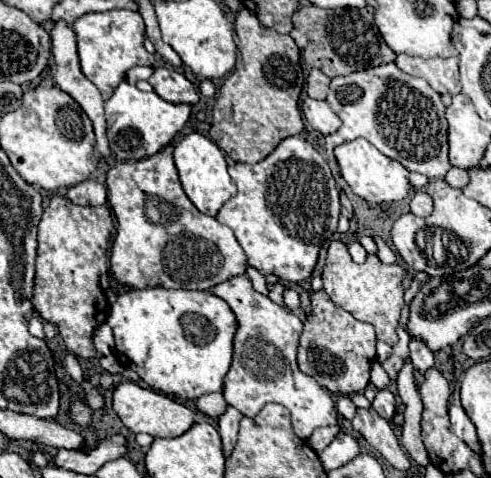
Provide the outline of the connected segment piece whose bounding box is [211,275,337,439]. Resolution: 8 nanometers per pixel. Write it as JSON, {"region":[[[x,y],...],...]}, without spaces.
{"region":[[[247,275],[231,277],[211,289],[217,297],[223,297],[235,317],[239,317],[239,329],[235,333],[233,363],[225,375],[223,395],[229,405],[235,405],[243,415],[255,417],[265,403],[281,403],[291,411],[293,429],[301,439],[309,439],[317,427],[337,425],[335,401],[327,389],[323,389],[313,377],[305,375],[297,367],[297,345],[303,323],[287,307],[273,303],[267,295],[253,289]]]}

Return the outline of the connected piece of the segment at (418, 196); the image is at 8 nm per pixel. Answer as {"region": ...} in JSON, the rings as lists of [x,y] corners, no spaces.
{"region":[[[415,191],[411,199],[411,213],[419,217],[427,217],[433,211],[433,199],[425,191]]]}

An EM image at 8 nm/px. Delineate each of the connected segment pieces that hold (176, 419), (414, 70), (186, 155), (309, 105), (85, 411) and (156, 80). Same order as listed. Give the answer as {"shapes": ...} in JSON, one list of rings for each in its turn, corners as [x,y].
{"shapes":[[[[121,381],[115,387],[115,391],[113,391],[113,409],[129,431],[149,433],[153,437],[179,437],[195,423],[195,413],[189,407],[173,401],[171,397],[167,397],[159,391],[141,387],[133,381]]],[[[397,55],[395,59],[397,67],[405,71],[407,75],[413,77],[423,77],[437,93],[449,93],[457,95],[461,91],[461,81],[459,81],[459,59],[457,57],[433,57],[433,59],[423,59],[423,57],[411,57],[411,55]]],[[[189,133],[179,143],[175,143],[173,157],[175,157],[175,167],[179,171],[179,179],[183,183],[183,189],[187,193],[187,197],[191,199],[191,203],[201,213],[215,217],[217,211],[221,209],[221,205],[237,193],[237,187],[227,173],[225,155],[211,139],[199,135],[199,133]]],[[[307,97],[307,99],[303,99],[301,109],[303,109],[303,115],[309,121],[309,125],[315,131],[323,133],[323,135],[333,133],[339,127],[339,117],[331,111],[327,101],[319,101],[319,99]]],[[[75,399],[75,403],[71,405],[71,419],[77,425],[89,425],[89,421],[91,421],[91,409],[81,399]]],[[[157,67],[153,75],[149,77],[149,83],[153,85],[155,93],[163,97],[165,101],[171,103],[197,103],[199,95],[191,81],[187,81],[181,73],[167,69],[167,67]]]]}

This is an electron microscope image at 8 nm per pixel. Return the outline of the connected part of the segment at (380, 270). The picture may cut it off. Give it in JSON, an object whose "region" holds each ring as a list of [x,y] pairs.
{"region":[[[331,241],[329,251],[327,251],[327,263],[323,269],[323,283],[325,283],[325,293],[333,299],[335,305],[341,309],[349,311],[355,319],[371,323],[377,331],[377,339],[395,345],[397,343],[397,327],[399,327],[399,317],[403,309],[403,277],[405,269],[399,263],[385,265],[379,261],[377,255],[367,255],[365,263],[357,265],[341,241]]]}

